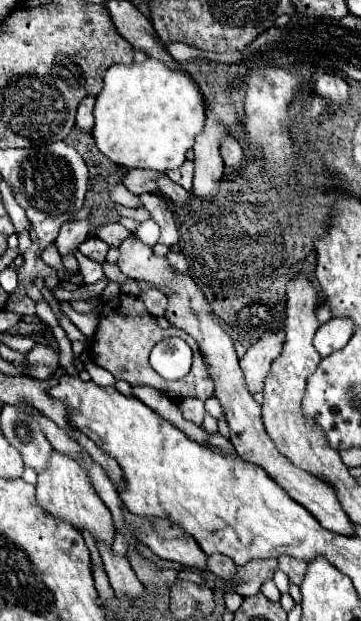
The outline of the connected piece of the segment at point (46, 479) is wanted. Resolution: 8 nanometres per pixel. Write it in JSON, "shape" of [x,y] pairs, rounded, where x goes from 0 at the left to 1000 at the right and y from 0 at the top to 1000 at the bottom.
{"shape":[[[158,725],[141,728],[136,750],[119,760],[108,760],[108,770],[102,770],[102,808],[141,831],[186,837],[219,853],[241,850],[263,870],[302,870],[302,876],[313,873],[313,860],[319,860],[313,831],[302,818],[285,812],[285,805],[269,799],[241,754],[197,731],[169,731]]]}

